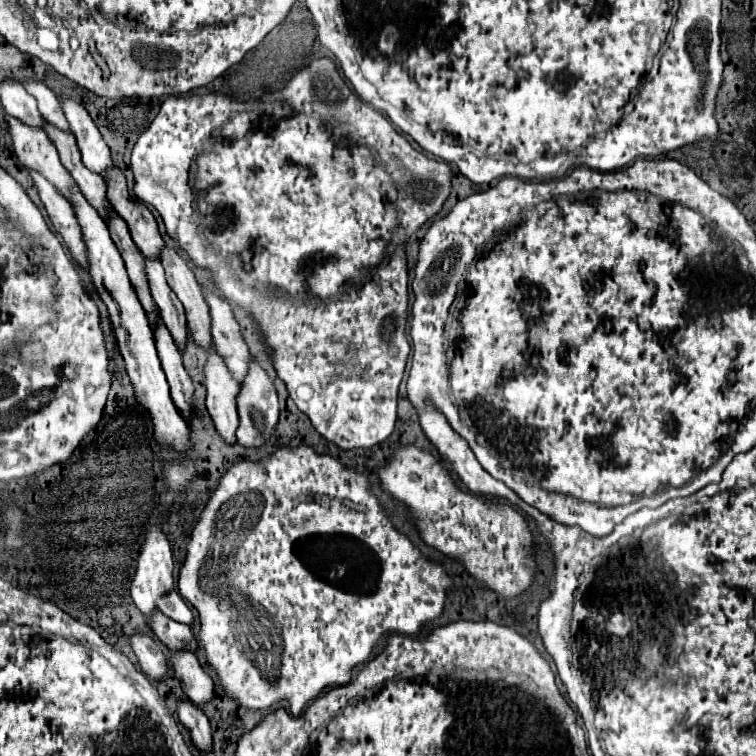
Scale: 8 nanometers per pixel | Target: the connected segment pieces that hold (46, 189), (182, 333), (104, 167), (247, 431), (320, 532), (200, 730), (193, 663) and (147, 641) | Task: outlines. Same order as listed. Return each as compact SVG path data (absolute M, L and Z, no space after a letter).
M30 170L30 174L36 182L36 188L40 192L40 200L44 202L56 232L66 242L66 246L68 246L72 258L78 262L78 266L88 270L86 244L82 240L82 230L80 230L80 224L76 220L74 208L68 204L68 200L62 200L62 196L58 196L58 192L54 192L54 186L48 180L44 180L42 176L38 176L38 172Z
M146 260L146 274L148 274L148 280L150 280L152 298L158 306L158 310L160 310L162 324L168 328L170 336L174 336L174 344L176 344L178 352L184 354L186 338L188 338L184 306L176 298L176 294L170 290L160 260Z
M62 100L62 108L66 112L66 120L72 128L72 134L78 140L84 166L100 176L106 176L114 168L114 162L110 156L110 148L102 140L90 114L86 112L86 108L82 108L82 104L74 100Z
M258 362L250 364L250 372L244 380L244 386L240 388L238 412L240 412L240 426L238 426L238 432L236 432L238 442L244 448L262 448L266 444L266 440L270 438L274 426L278 424L280 406L278 406L276 388L274 388L272 380L268 378L268 374L258 366Z
M300 446L296 450L282 448L274 452L272 456L264 458L262 462L238 462L234 464L218 482L216 490L212 492L210 502L206 504L198 524L192 530L190 542L188 542L188 556L180 570L180 594L194 604L194 608L200 612L200 634L198 640L202 648L206 650L208 662L218 672L218 678L222 680L222 686L226 692L240 700L246 708L268 708L276 702L286 702L288 710L298 716L306 702L316 698L324 686L340 686L350 680L352 666L362 664L368 660L370 652L378 644L384 632L400 632L400 634L416 634L420 626L428 620L434 620L442 614L442 604L446 600L446 590L452 588L452 580L446 576L446 570L426 560L420 550L404 536L400 534L390 518L384 514L378 500L368 490L366 476L358 474L356 470L348 470L342 462L338 462L332 456L320 456L308 446Z
M180 702L178 704L178 718L184 724L184 728L188 728L192 744L200 752L210 752L212 750L212 730L210 730L206 714L198 706L194 706L192 702Z
M172 652L172 664L178 680L182 682L184 694L194 704L208 704L216 696L212 678L202 670L198 658L192 652Z
M134 634L130 638L130 644L134 648L134 654L138 656L142 672L146 676L162 682L168 674L168 660L166 660L164 652L158 648L158 644L146 634Z

